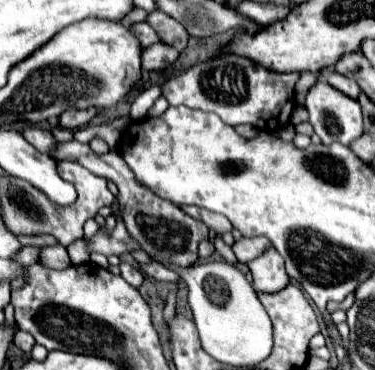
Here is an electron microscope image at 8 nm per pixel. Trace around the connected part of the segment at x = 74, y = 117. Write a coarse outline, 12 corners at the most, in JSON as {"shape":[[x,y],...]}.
{"shape":[[95,108],[85,112],[67,110],[59,116],[59,126],[77,130],[93,120]]}

